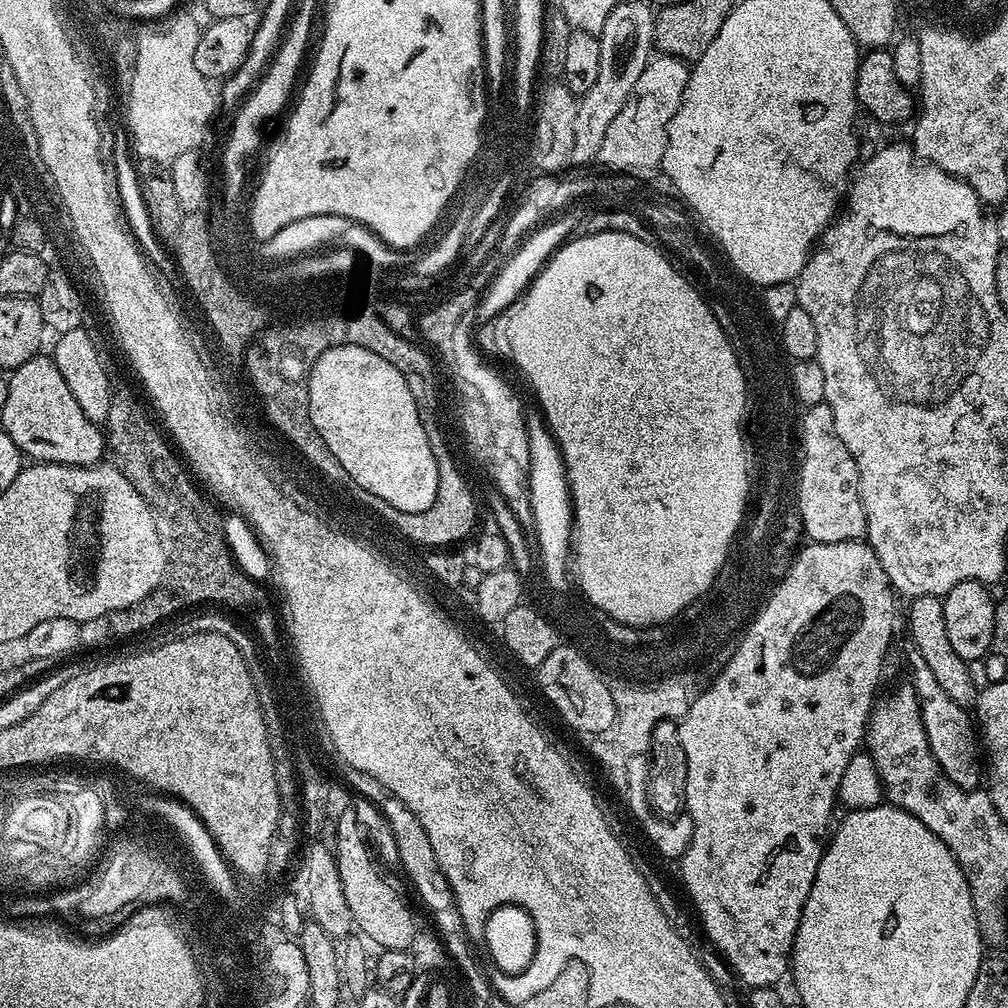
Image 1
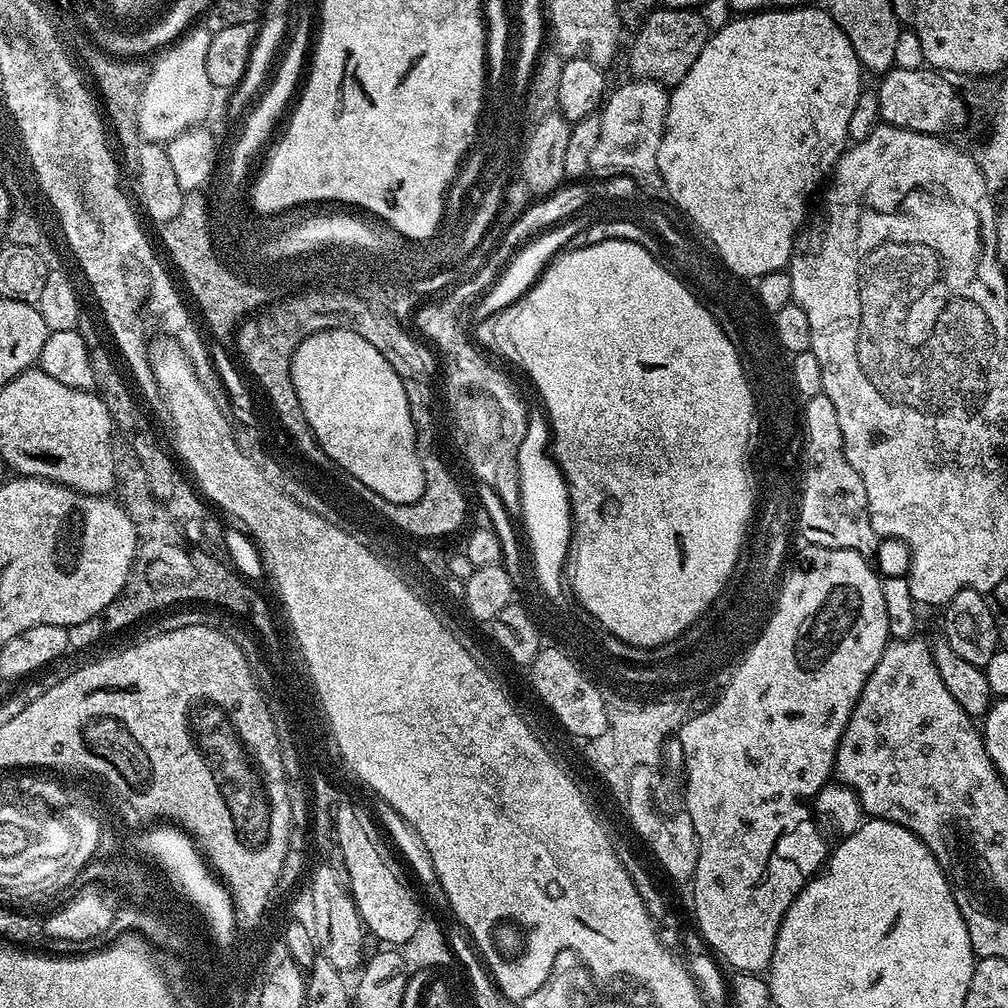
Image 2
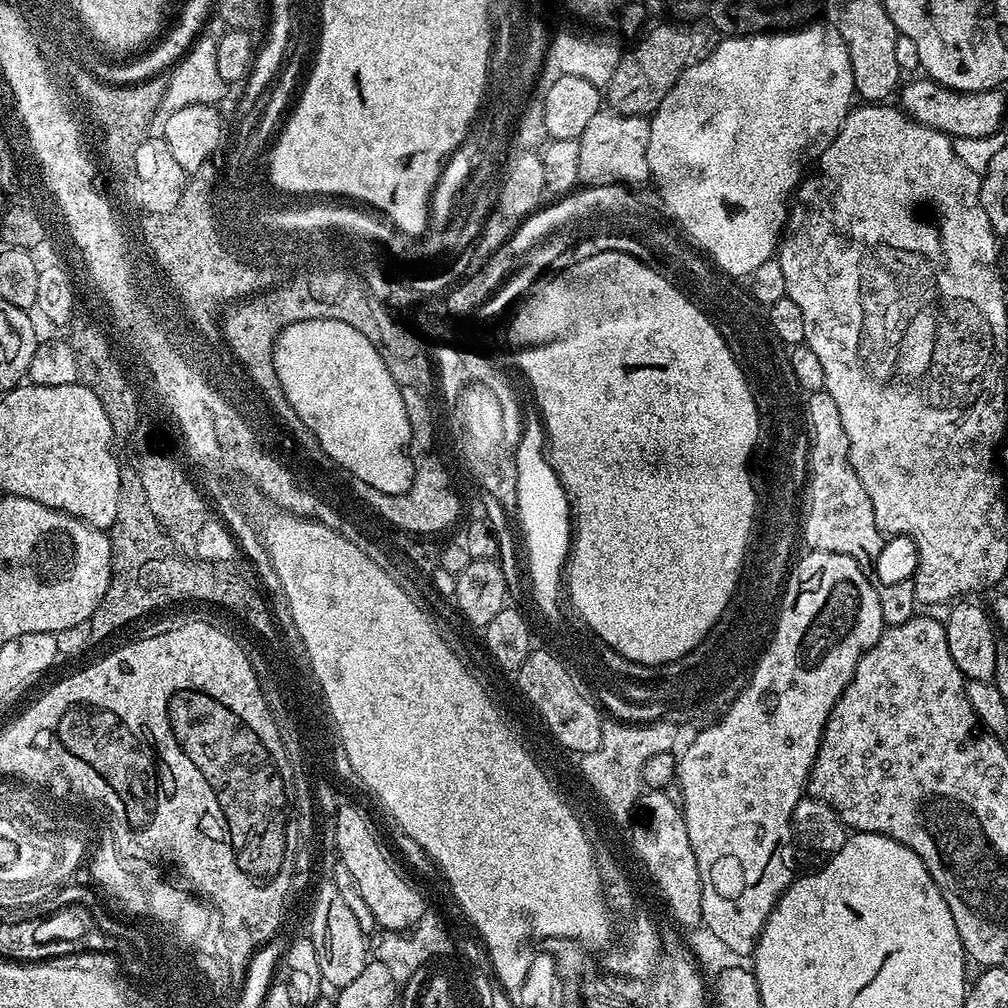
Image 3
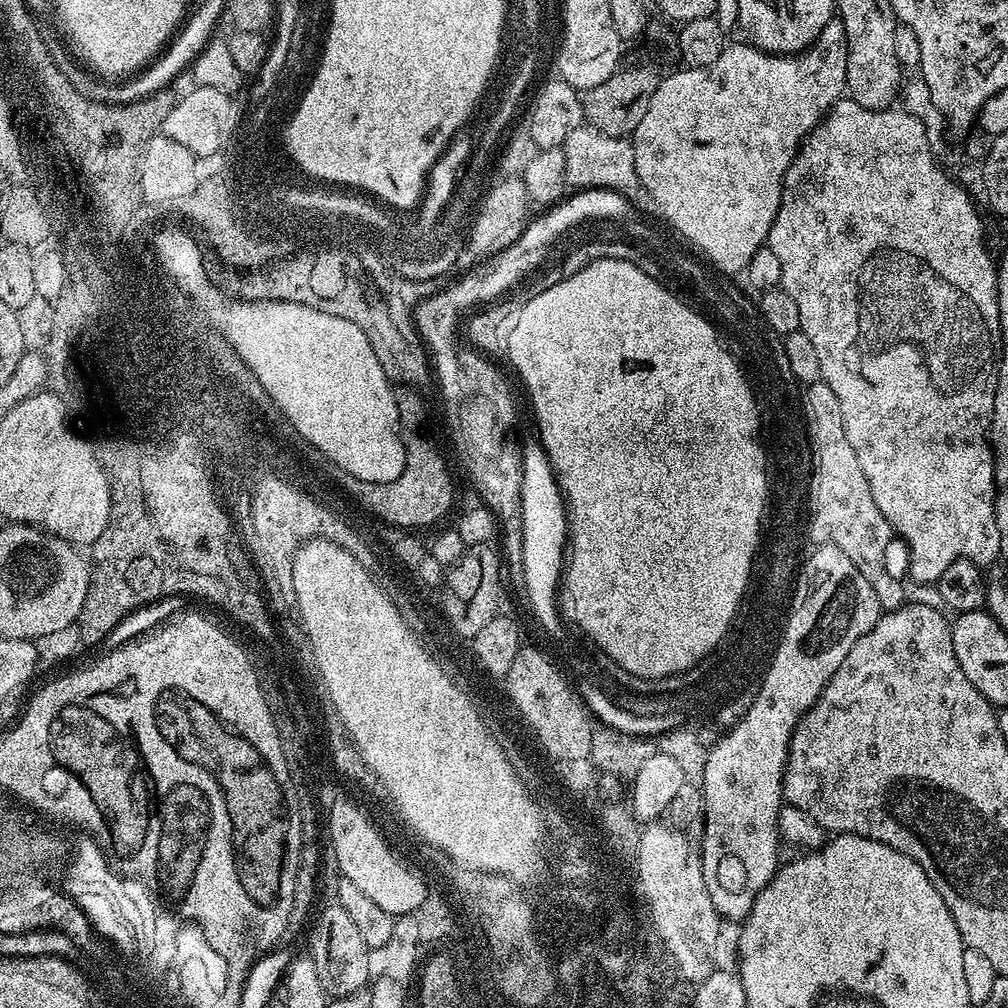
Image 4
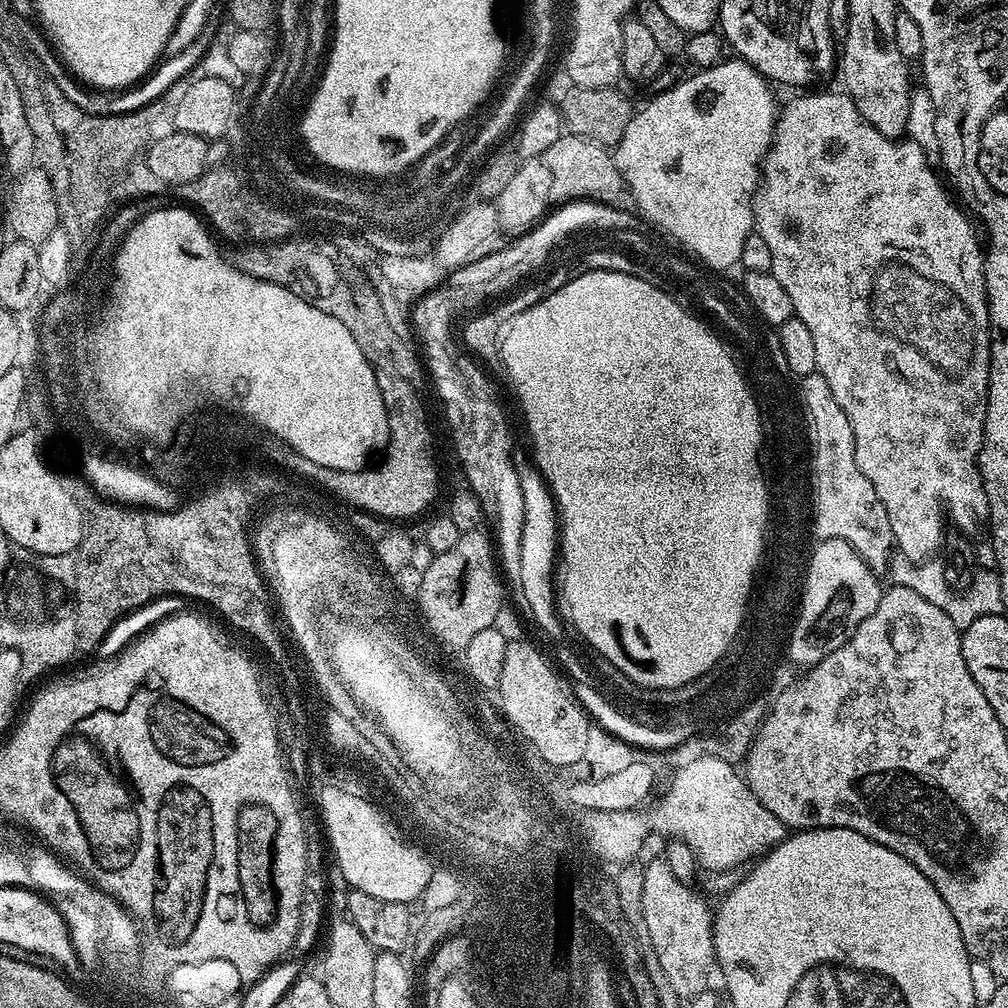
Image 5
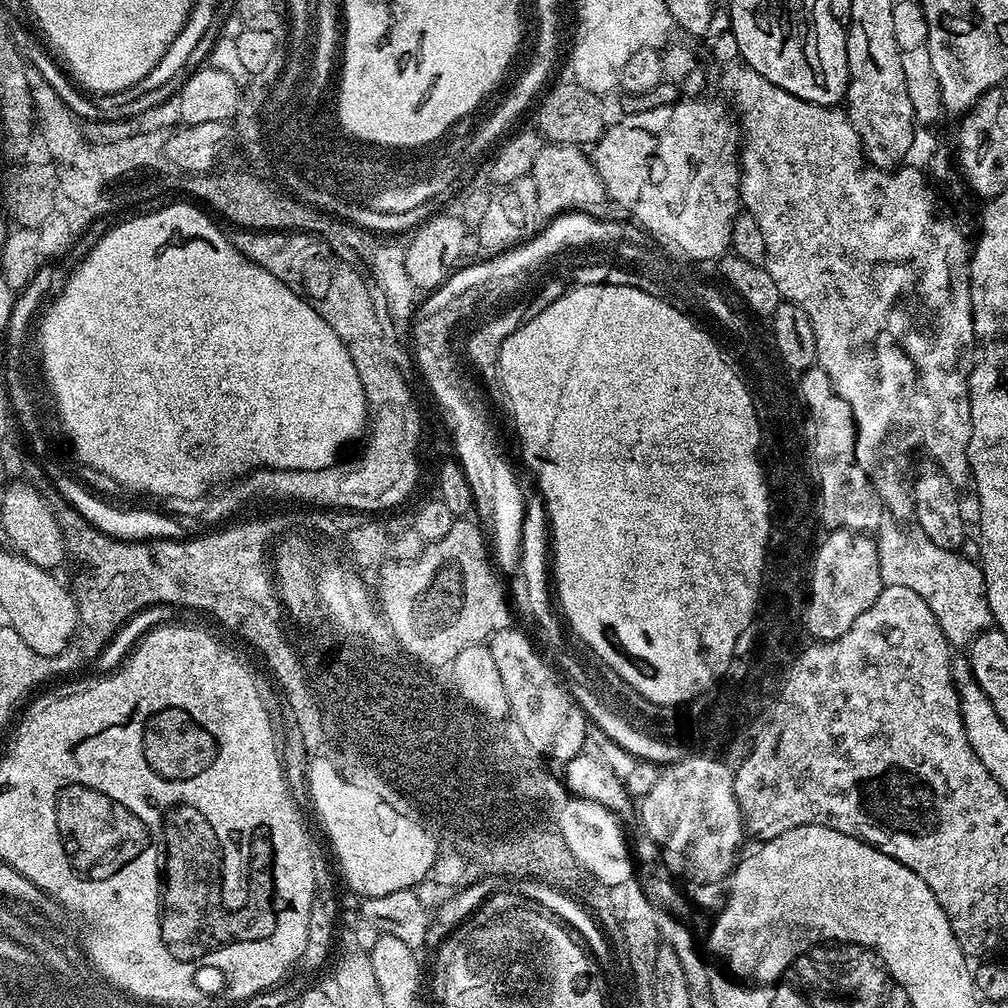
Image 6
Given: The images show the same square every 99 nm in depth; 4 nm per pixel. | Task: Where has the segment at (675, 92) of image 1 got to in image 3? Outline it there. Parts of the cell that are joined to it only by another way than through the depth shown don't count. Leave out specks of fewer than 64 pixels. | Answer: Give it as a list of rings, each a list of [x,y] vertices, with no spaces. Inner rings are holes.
[[[602,110],[590,118],[582,130],[578,146],[578,178],[587,186],[591,181],[641,180],[645,173],[644,145],[648,120],[642,116],[623,116],[621,112]]]

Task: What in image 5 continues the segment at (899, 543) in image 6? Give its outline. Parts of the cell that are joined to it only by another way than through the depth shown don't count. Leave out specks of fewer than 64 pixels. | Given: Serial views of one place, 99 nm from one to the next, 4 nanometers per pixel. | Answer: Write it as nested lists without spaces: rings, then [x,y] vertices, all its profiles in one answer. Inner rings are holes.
[[[898,558],[889,565],[888,576],[891,577],[892,584],[906,586],[907,589],[914,590],[916,594],[921,594],[922,598],[926,598],[934,606],[946,611],[950,620],[961,632],[968,629],[970,623],[977,618],[1001,616],[1006,610],[1006,606],[1002,602],[1000,576],[992,568],[989,570],[979,569],[972,577],[971,584],[964,593],[956,593],[949,586],[949,583],[946,582],[943,563],[938,560],[927,560],[916,565],[913,561]]]

